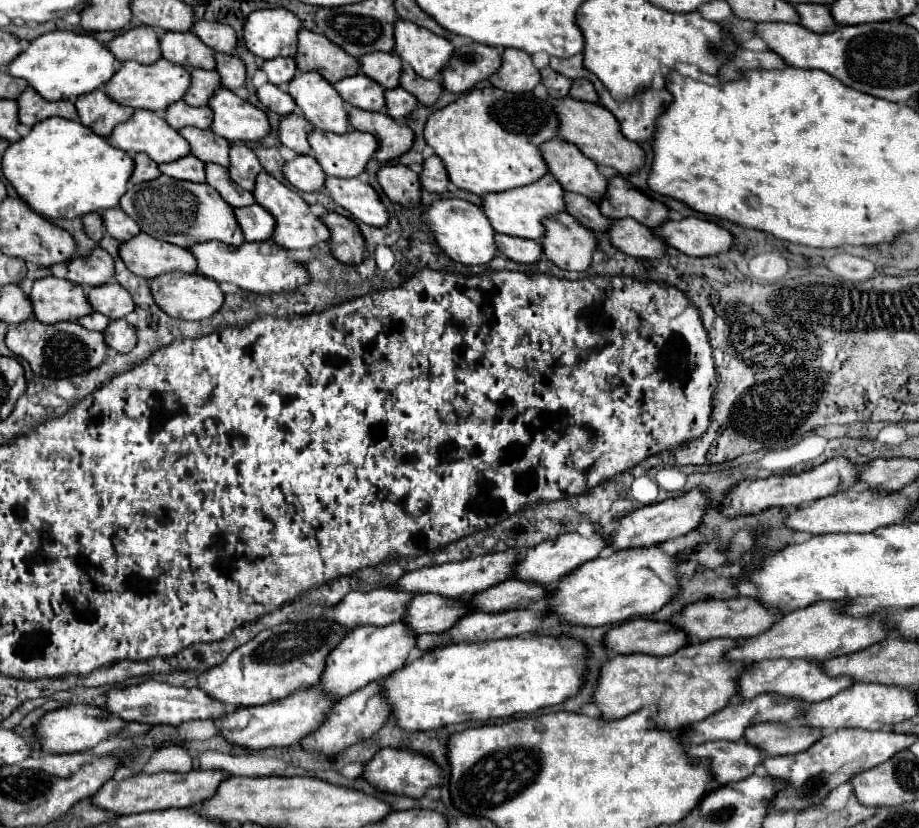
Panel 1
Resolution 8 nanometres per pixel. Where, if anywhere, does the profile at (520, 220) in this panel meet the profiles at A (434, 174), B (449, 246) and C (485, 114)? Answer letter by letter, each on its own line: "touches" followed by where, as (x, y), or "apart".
A: apart
B: touches (487, 219)
C: touches (516, 187)

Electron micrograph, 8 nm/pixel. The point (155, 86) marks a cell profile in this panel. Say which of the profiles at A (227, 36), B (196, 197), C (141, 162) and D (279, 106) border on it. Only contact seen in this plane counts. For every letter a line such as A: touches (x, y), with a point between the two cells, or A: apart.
A: apart
B: apart
C: apart
D: apart

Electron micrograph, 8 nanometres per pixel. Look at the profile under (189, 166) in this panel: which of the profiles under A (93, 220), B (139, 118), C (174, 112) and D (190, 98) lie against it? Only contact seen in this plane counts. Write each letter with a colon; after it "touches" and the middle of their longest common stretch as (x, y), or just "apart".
A: apart
B: touches (174, 159)
C: apart
D: apart

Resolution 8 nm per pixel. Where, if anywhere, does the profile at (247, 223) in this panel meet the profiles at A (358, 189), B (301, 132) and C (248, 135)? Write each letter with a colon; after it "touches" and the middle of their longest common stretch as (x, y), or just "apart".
A: apart
B: apart
C: apart

